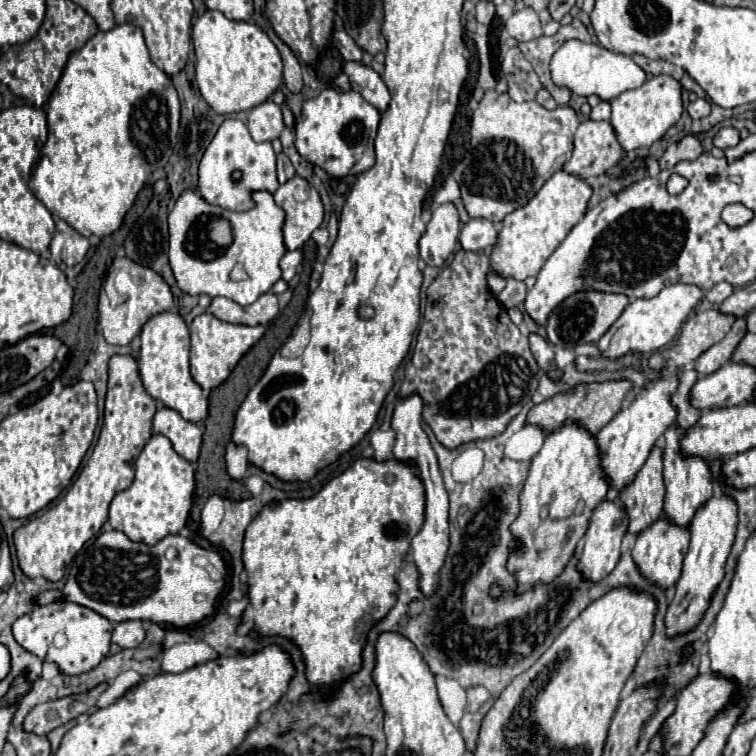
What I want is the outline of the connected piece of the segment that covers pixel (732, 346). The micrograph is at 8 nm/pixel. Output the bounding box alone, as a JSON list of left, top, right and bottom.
[695,317,747,375]

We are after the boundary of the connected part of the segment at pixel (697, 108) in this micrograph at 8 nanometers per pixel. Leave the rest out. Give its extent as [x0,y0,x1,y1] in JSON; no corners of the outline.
[687,99,711,119]

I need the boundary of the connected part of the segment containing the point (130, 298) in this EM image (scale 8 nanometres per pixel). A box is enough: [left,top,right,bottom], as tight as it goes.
[97,259,173,345]

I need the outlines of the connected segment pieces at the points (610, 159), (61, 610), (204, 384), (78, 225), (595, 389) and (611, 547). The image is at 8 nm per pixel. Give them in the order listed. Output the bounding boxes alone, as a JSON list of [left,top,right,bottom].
[[563,119,625,179],[13,599,115,675],[189,313,267,397],[31,23,181,237],[527,379,633,433],[579,499,627,581]]

